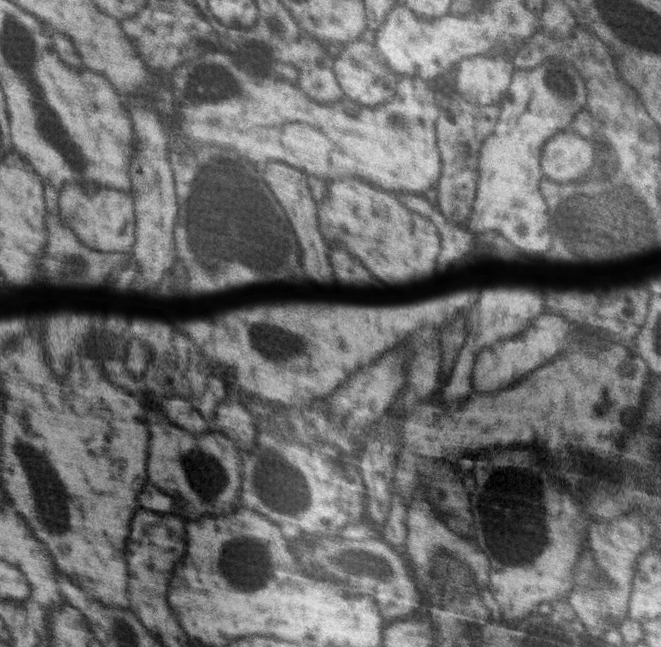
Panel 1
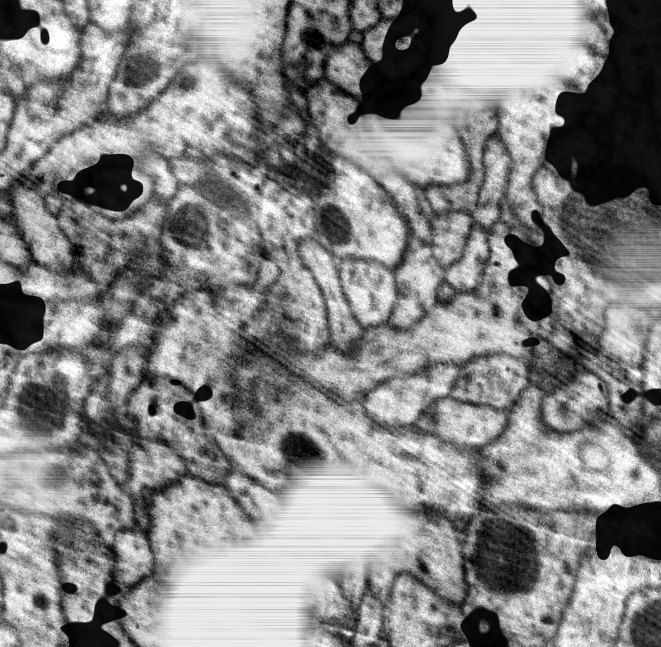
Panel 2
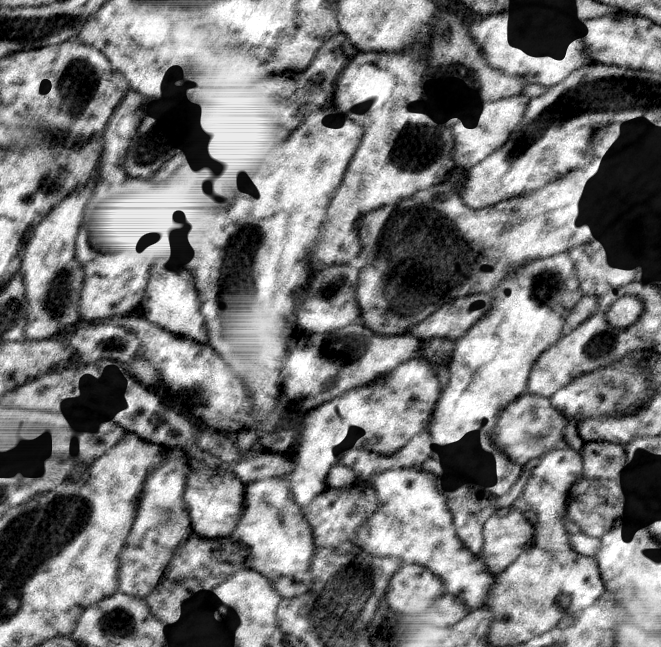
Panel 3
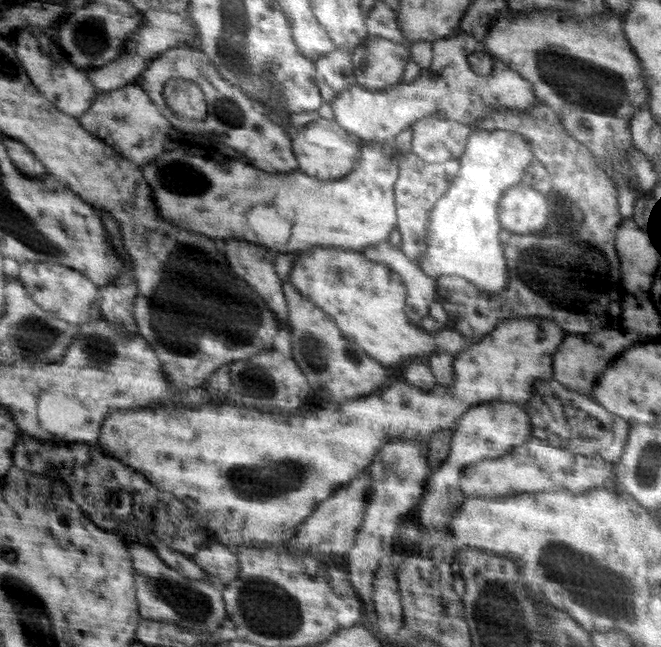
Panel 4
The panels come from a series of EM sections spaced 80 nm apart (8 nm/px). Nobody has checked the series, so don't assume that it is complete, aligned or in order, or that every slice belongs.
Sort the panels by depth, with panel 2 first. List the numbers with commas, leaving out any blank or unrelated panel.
2, 1, 4, 3

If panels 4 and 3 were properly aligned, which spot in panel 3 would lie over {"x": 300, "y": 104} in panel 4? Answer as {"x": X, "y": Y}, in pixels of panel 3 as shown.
{"x": 584, "y": 416}

